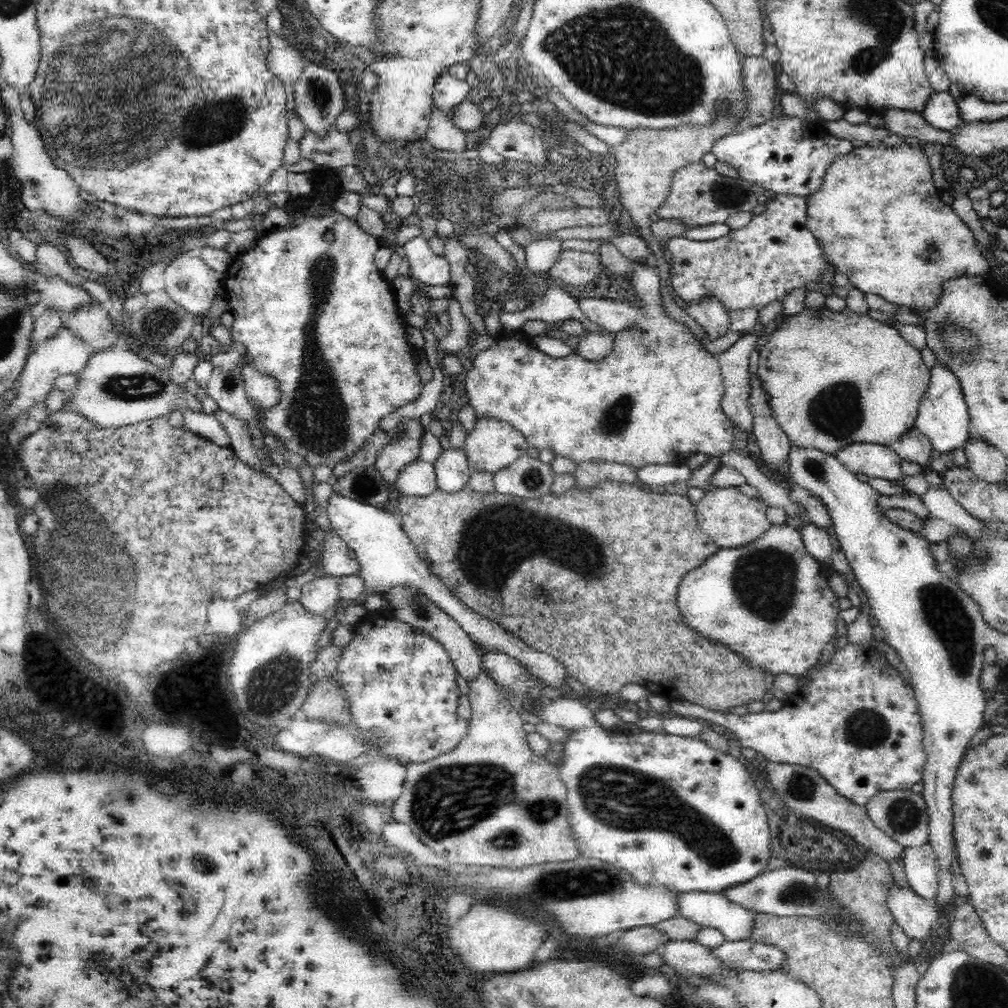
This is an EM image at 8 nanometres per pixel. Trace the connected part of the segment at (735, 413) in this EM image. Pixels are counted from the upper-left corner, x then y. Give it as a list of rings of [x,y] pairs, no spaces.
[[[746,331],[726,351],[716,356],[725,390],[721,400],[722,410],[737,428],[748,434],[753,432],[750,407],[752,379],[748,366],[757,340],[754,333]]]

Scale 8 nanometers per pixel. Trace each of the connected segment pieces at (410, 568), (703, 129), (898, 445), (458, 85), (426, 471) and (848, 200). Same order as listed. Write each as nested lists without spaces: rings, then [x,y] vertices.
[[[334,494],[330,498],[326,512],[332,531],[344,542],[347,550],[352,550],[356,556],[357,575],[363,582],[364,598],[380,595],[390,588],[396,588],[396,586],[407,586],[408,590],[415,590],[428,602],[455,620],[473,643],[479,644],[485,650],[509,656],[526,670],[529,670],[531,676],[538,678],[544,685],[553,688],[562,684],[566,674],[556,660],[548,654],[530,648],[511,632],[505,631],[497,622],[474,612],[456,598],[456,595],[452,594],[437,576],[432,575],[423,558],[417,554],[415,546],[407,537],[402,525],[398,523],[392,513],[368,503],[358,503]]]
[[[721,105],[718,120],[710,126],[678,126],[668,130],[634,128],[634,130],[628,130],[627,139],[615,150],[615,178],[620,192],[620,201],[638,229],[639,237],[648,243],[650,250],[657,257],[655,264],[659,271],[660,286],[667,286],[670,283],[669,268],[660,243],[652,234],[651,218],[657,214],[664,200],[670,196],[672,176],[680,168],[699,162],[705,152],[712,151],[716,140],[728,135],[737,123],[737,120],[733,120],[731,114],[727,114]]]
[[[916,428],[910,429],[905,436],[892,443],[889,448],[898,455],[901,461],[920,466],[929,462],[933,452],[932,444],[928,441],[928,438]]]
[[[447,69],[441,71],[434,84],[433,103],[436,103],[436,106],[440,107],[447,116],[451,108],[464,100],[464,96],[468,92],[468,84],[464,80],[458,80],[456,76],[452,76]]]
[[[414,460],[400,472],[394,489],[401,497],[432,497],[437,492],[434,466]]]
[[[904,142],[893,149],[884,145],[853,147],[832,162],[822,188],[808,196],[807,228],[833,264],[834,272],[846,274],[850,285],[860,292],[878,294],[886,302],[909,309],[932,308],[946,279],[989,270],[987,254],[951,207],[940,201],[941,193],[930,179],[928,159],[919,146],[910,148]]]

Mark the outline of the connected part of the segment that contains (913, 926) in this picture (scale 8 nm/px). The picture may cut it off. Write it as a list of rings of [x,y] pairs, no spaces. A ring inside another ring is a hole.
[[[894,885],[888,896],[888,905],[894,923],[908,939],[916,940],[921,945],[930,940],[933,924],[939,920],[935,906],[928,905],[908,887],[898,889]]]

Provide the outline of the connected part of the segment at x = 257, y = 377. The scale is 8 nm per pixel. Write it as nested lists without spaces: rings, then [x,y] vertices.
[[[249,364],[241,366],[240,374],[243,389],[247,397],[257,403],[262,409],[269,409],[274,403],[277,403],[277,386],[273,378],[267,374],[256,372]]]

